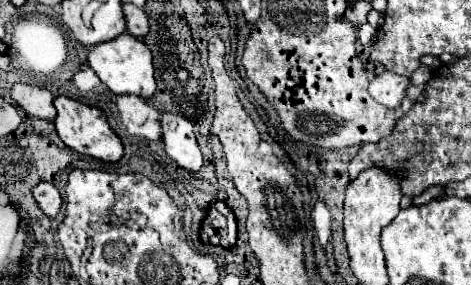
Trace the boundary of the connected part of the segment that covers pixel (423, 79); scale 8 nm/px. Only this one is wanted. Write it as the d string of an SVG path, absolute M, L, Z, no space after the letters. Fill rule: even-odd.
M422 64L411 76L411 84L418 86L426 83L433 75L432 69Z

